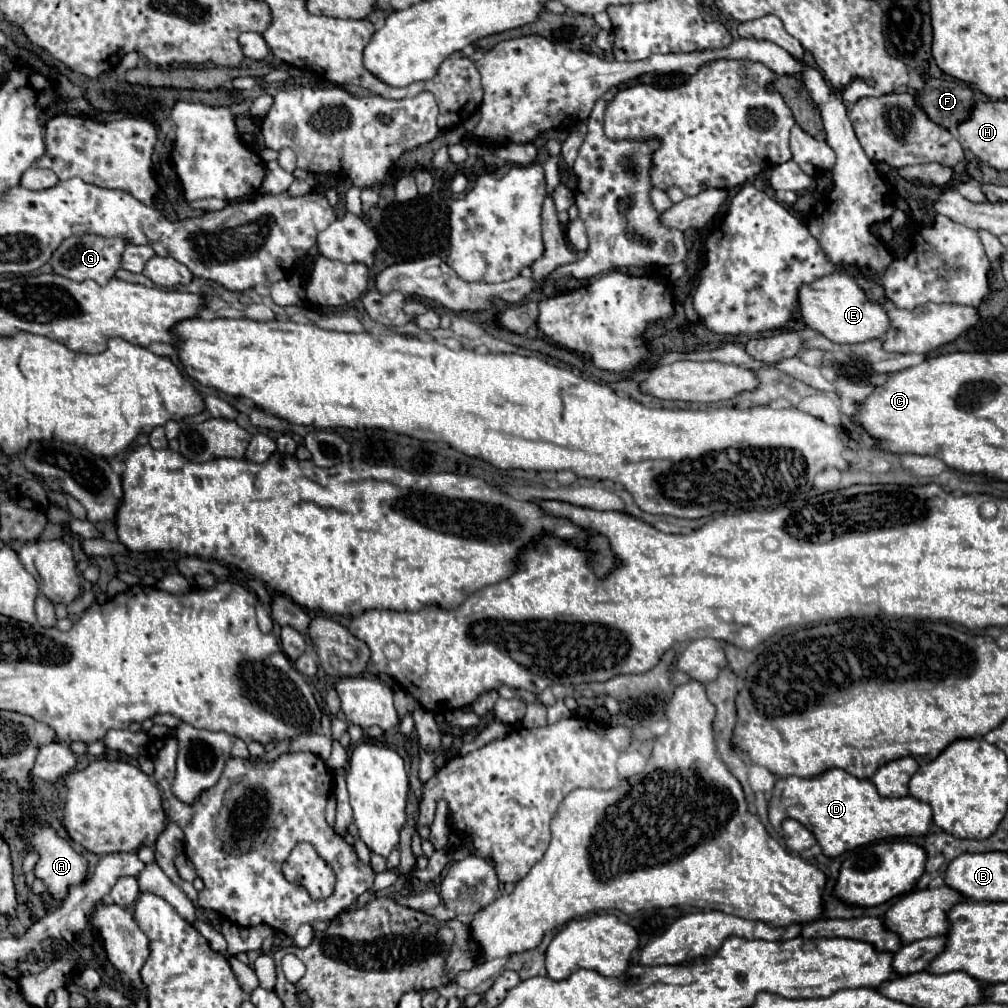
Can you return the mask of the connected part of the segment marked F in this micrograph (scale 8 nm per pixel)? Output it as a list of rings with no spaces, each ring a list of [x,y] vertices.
[[[928,79],[926,89],[918,93],[918,105],[936,121],[944,125],[944,129],[954,129],[960,121],[964,121],[972,109],[972,89],[962,85],[956,79]]]

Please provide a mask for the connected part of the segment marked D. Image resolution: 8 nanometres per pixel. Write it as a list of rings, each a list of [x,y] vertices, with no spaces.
[[[828,769],[812,779],[778,779],[768,803],[768,813],[774,827],[778,827],[784,819],[800,821],[808,831],[812,831],[826,857],[838,857],[844,851],[872,841],[926,835],[928,825],[932,823],[932,809],[926,803],[914,797],[880,797],[868,779],[856,779],[842,769]]]

